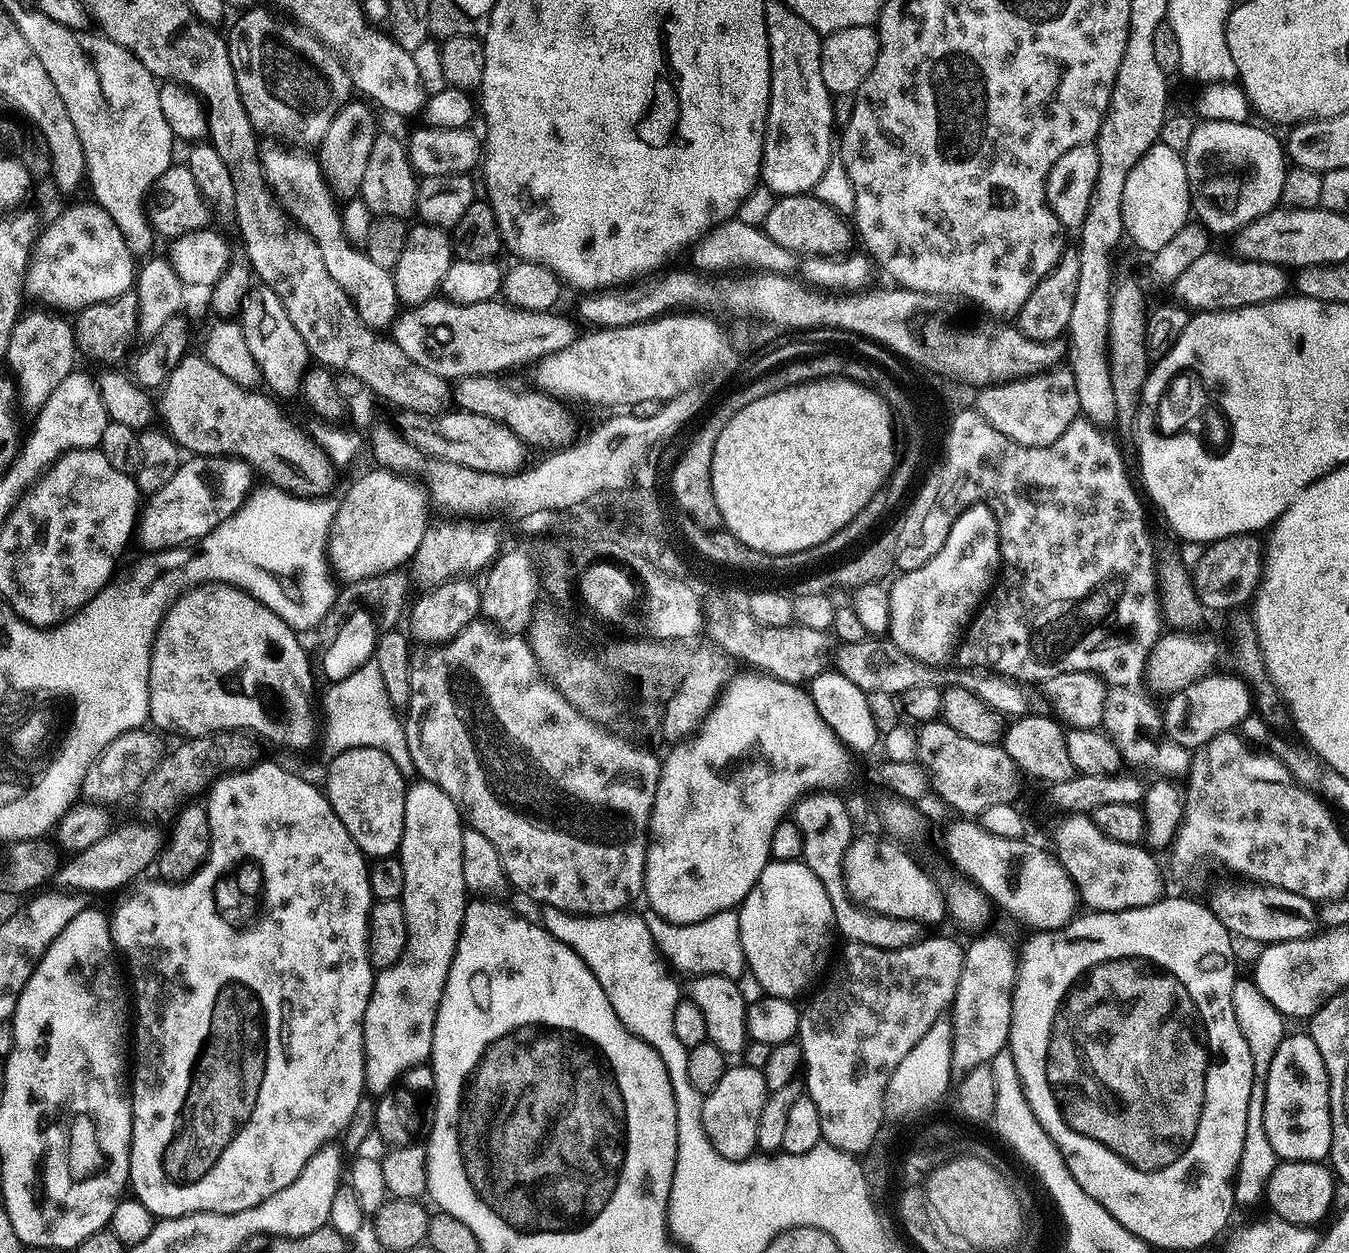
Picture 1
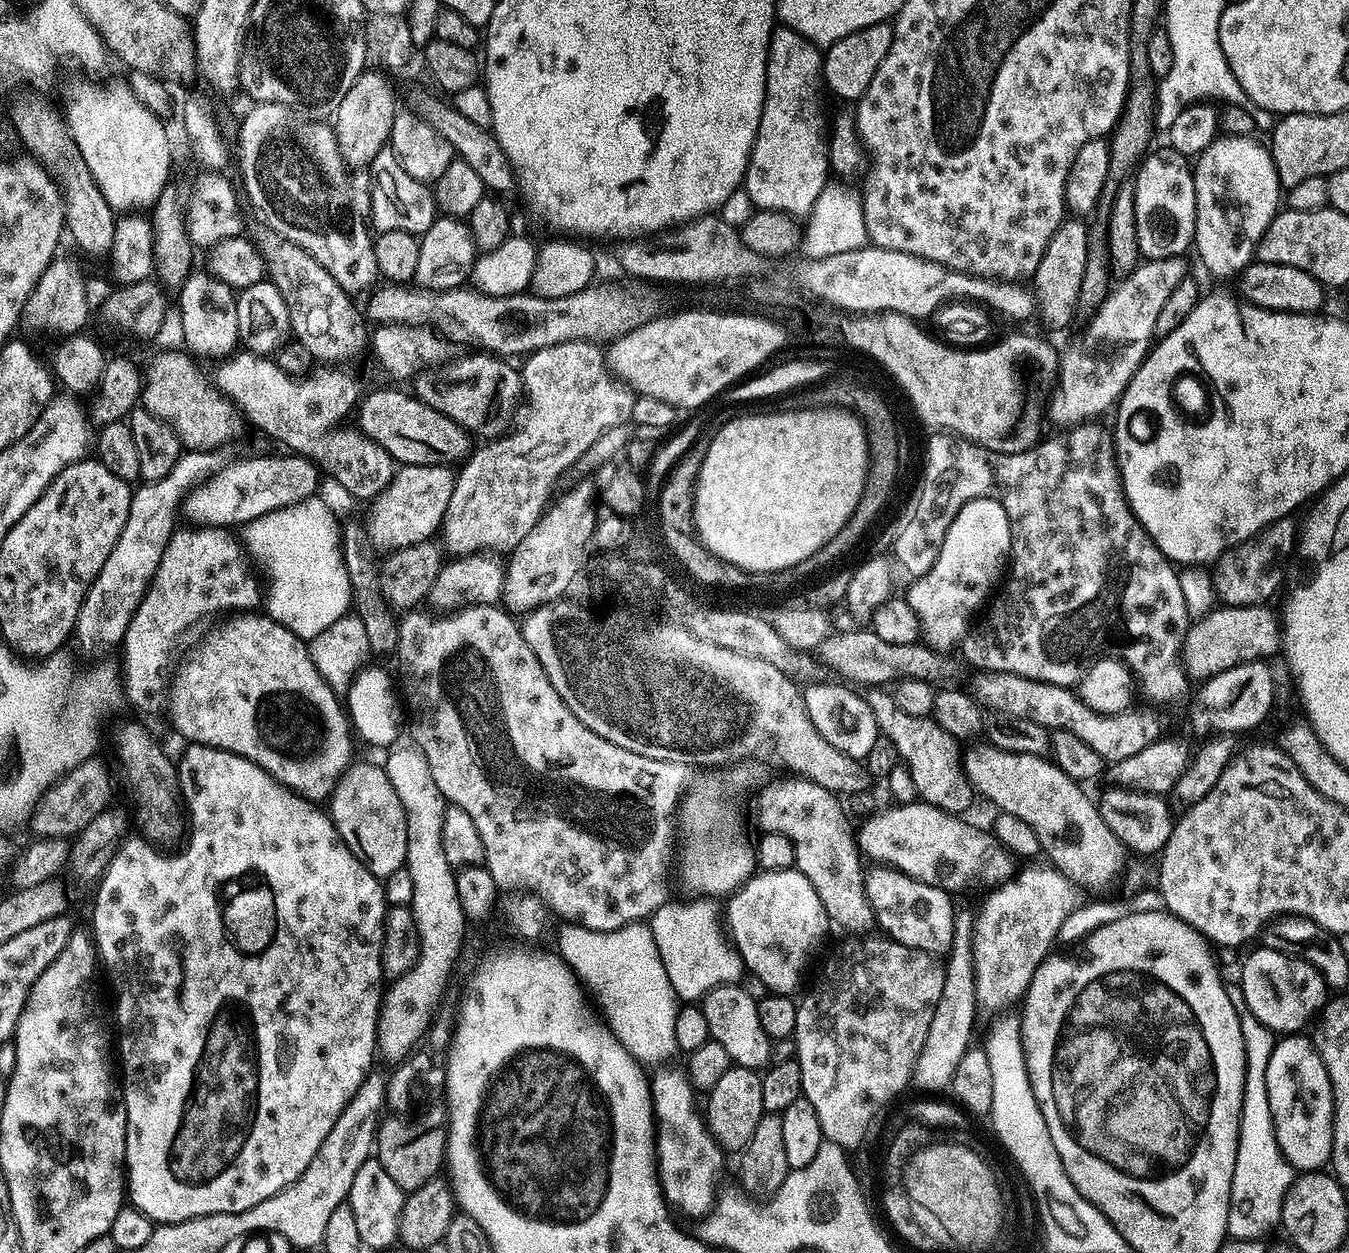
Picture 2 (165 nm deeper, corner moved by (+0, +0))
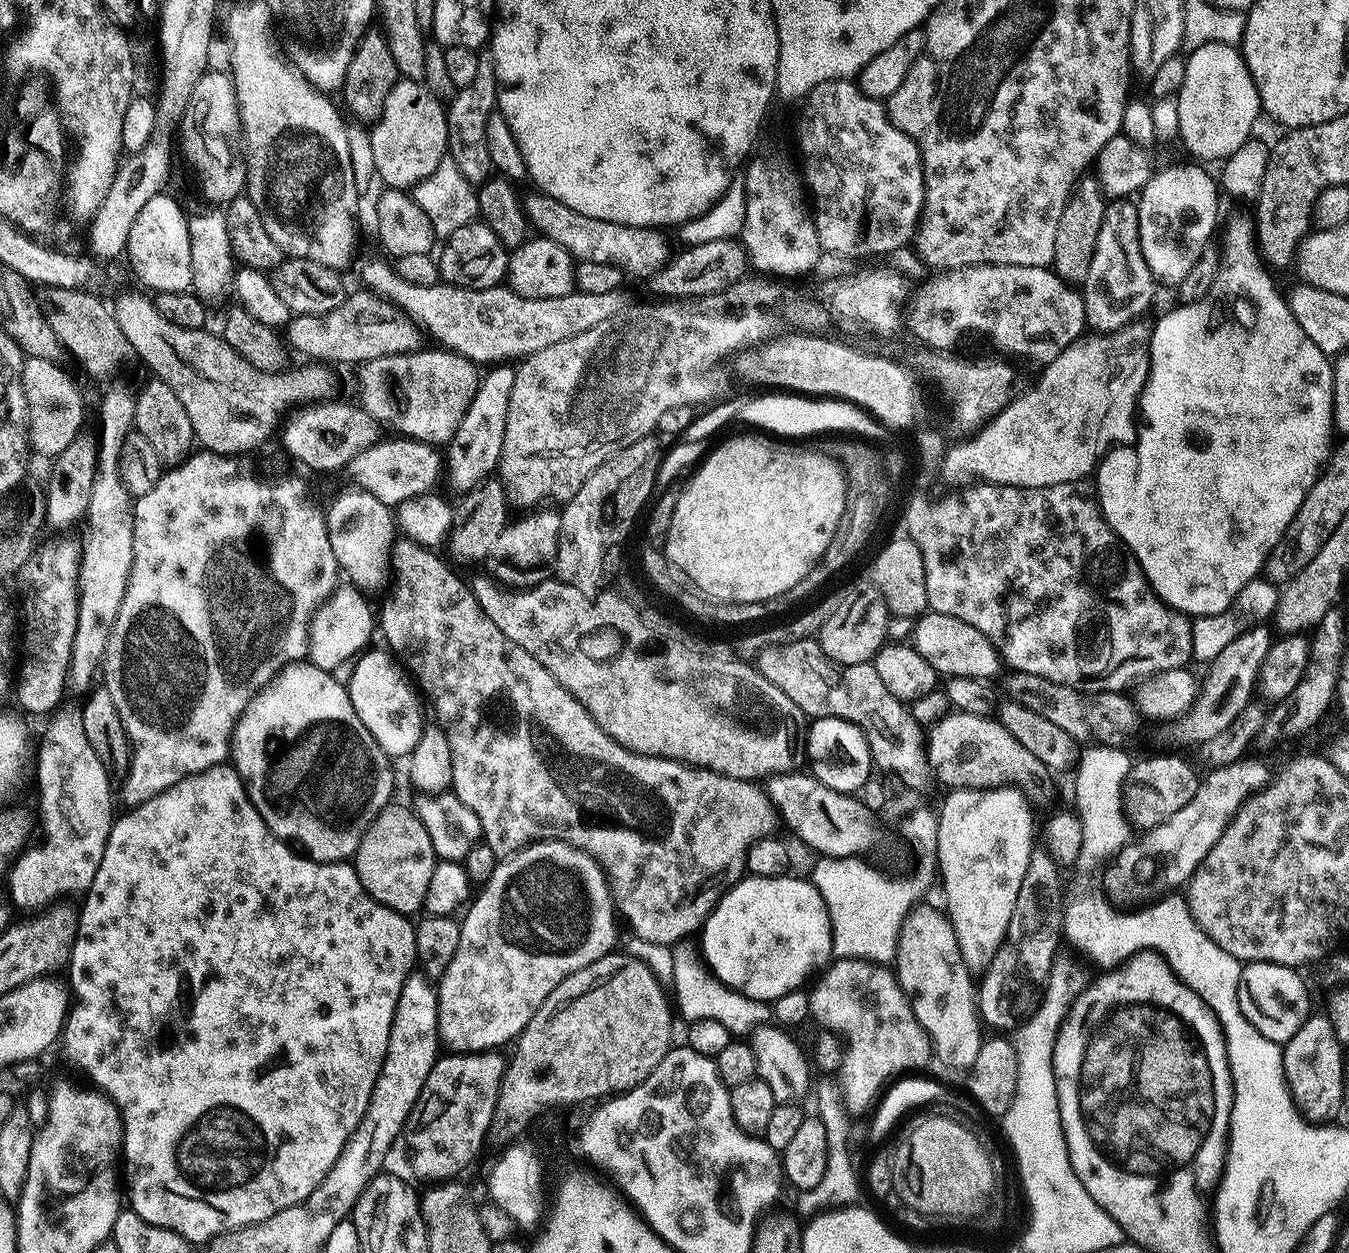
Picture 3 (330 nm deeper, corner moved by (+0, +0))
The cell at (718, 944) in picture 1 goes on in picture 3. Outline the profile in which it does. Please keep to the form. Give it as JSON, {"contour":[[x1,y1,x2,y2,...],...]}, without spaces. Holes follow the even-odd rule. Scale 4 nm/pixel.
{"contour":[[680,942,672,948,672,983,671,987,676,988,676,1000,674,996,674,1004,680,1012,685,1016,685,1021,694,1020,713,1020,714,1022,722,1022,722,1026,726,1026,726,1030,733,1034,746,1034,752,1028,761,1024,767,1024,773,1019,772,1009,763,1000,751,1000,749,996,743,996,737,992,735,988,729,988,716,975,706,967,705,961,702,959,701,953,696,952,688,945,688,942]]}

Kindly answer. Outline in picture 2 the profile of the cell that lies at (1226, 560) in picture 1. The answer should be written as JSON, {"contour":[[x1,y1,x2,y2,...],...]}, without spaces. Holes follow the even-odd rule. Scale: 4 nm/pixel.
{"contour":[[1283,516,1282,519,1269,524,1267,528,1260,529,1256,535,1225,547,1211,565,1212,584,1216,587,1217,594,1224,599,1221,601,1225,605,1241,606,1256,606,1264,602,1276,588,1276,579,1280,576,1279,560,1284,556,1284,547,1297,539,1297,529,1297,521,1292,516]]}

